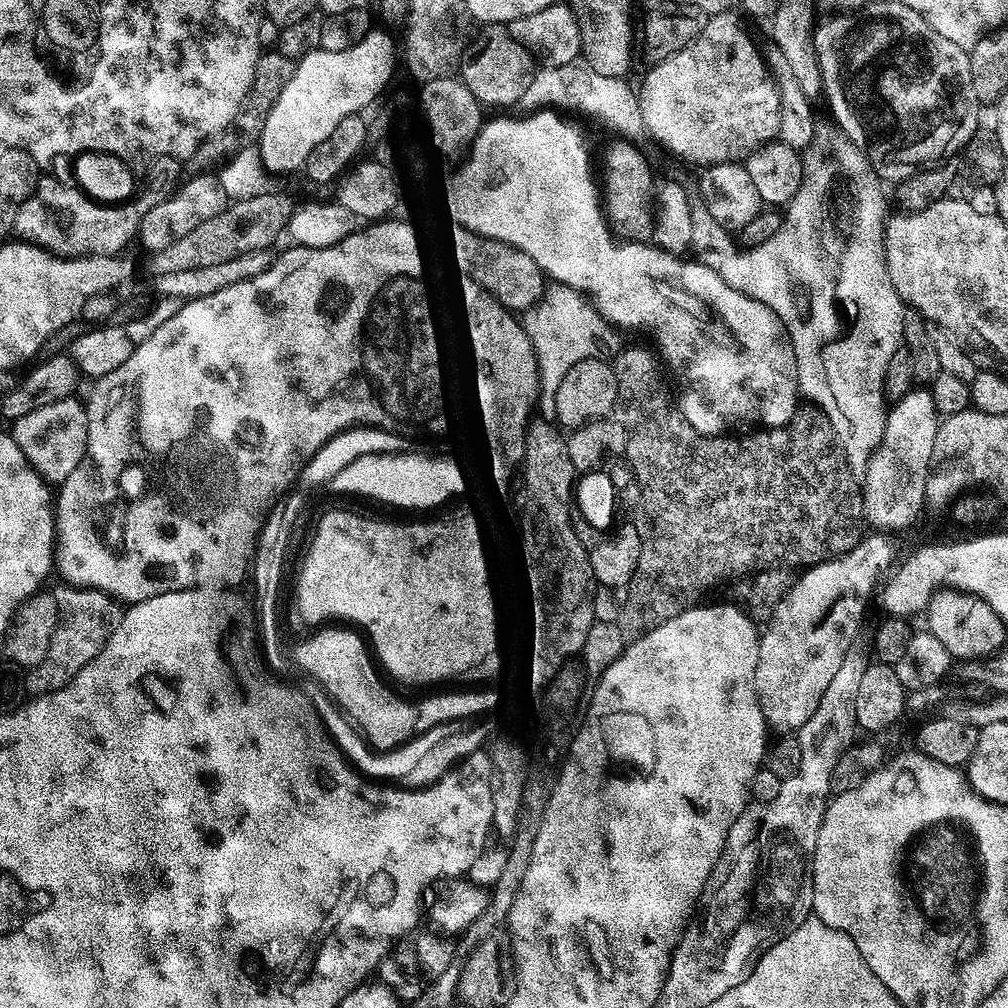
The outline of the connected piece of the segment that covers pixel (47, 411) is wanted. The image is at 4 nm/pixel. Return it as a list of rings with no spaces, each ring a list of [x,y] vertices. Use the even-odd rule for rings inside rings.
[[[64,402],[62,407],[38,406],[38,410],[30,410],[30,414],[22,414],[11,425],[10,435],[18,450],[24,456],[29,468],[36,476],[49,486],[59,486],[65,477],[80,466],[85,457],[84,447],[84,415],[81,405]]]

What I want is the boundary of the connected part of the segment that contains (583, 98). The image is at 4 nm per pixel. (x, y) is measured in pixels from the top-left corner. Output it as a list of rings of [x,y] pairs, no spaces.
[[[579,56],[562,66],[541,67],[533,76],[530,86],[523,92],[518,104],[526,112],[568,110],[590,118],[600,118],[610,127],[620,131],[617,133],[626,134],[628,130],[641,129],[644,121],[639,93],[628,82],[623,77],[598,71],[591,61]]]

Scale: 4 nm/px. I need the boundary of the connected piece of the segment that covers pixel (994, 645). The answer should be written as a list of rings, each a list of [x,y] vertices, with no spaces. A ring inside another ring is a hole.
[[[944,586],[932,595],[932,601],[929,602],[926,609],[927,616],[927,631],[932,632],[934,638],[938,638],[938,642],[942,642],[942,646],[946,646],[946,650],[957,661],[972,662],[977,658],[987,658],[1005,647],[1004,631],[1006,631],[1006,625],[1000,620],[998,614],[994,612],[983,597],[977,594],[960,591],[953,586]]]

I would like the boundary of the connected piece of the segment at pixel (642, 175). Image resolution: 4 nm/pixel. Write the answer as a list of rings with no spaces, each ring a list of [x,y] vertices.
[[[616,138],[616,139],[620,140],[614,141],[613,144],[610,145],[609,148],[606,149],[604,152],[604,184],[602,180],[602,200],[603,203],[606,205],[606,220],[607,223],[610,225],[611,231],[615,233],[617,237],[623,238],[625,241],[628,242],[648,242],[653,239],[653,232],[655,230],[657,221],[657,217],[654,215],[654,212],[652,216],[652,202],[654,206],[654,197],[657,195],[658,192],[658,181],[656,182],[655,178],[652,177],[652,164],[650,161],[647,160],[646,157],[643,156],[642,153],[640,153],[640,148],[638,145],[631,144],[630,141],[626,140],[628,138]]]

